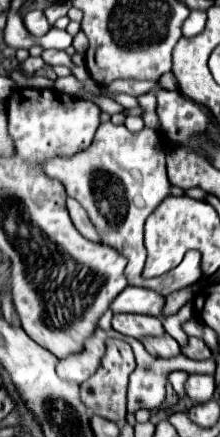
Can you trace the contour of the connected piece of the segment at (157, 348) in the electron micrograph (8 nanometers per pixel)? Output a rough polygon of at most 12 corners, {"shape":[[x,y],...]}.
{"shape":[[167,333],[157,339],[141,339],[153,357],[171,359],[181,353]]}

